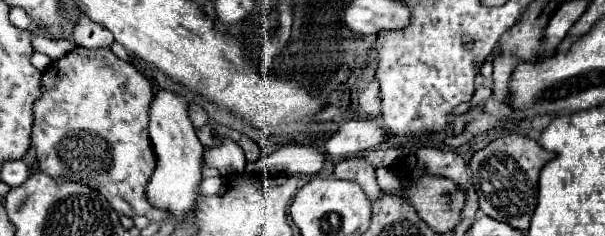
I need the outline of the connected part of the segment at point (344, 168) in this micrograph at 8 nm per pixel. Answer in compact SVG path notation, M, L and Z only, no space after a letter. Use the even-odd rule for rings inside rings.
M344 159L336 165L334 169L336 179L346 179L346 181L358 181L362 191L368 195L368 199L374 203L380 199L382 189L376 183L376 171L372 165L368 165L364 159Z

